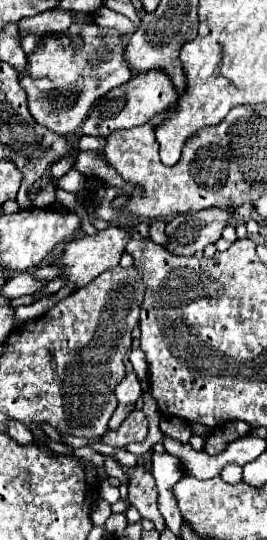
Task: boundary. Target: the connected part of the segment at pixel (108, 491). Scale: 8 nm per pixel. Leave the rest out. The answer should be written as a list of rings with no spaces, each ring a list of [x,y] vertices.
[[[102,481],[102,485],[100,485],[100,495],[102,495],[102,499],[104,499],[104,501],[108,501],[110,505],[112,505],[112,503],[116,503],[116,501],[120,499],[118,487],[108,485],[108,481]]]

